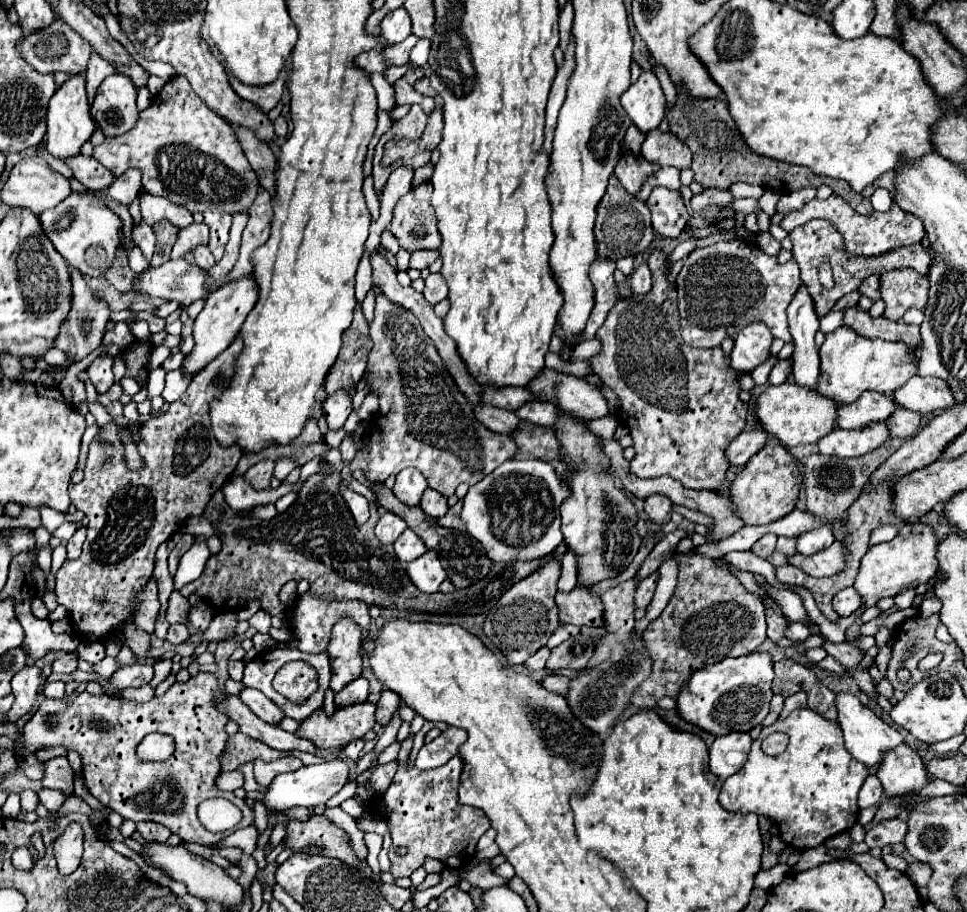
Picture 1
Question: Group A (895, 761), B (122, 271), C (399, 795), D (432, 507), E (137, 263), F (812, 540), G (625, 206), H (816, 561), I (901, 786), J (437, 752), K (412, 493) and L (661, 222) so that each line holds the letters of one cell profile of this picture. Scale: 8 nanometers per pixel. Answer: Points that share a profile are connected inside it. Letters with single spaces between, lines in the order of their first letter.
A I
B
C
D
E
F
G
H
J
K
L

